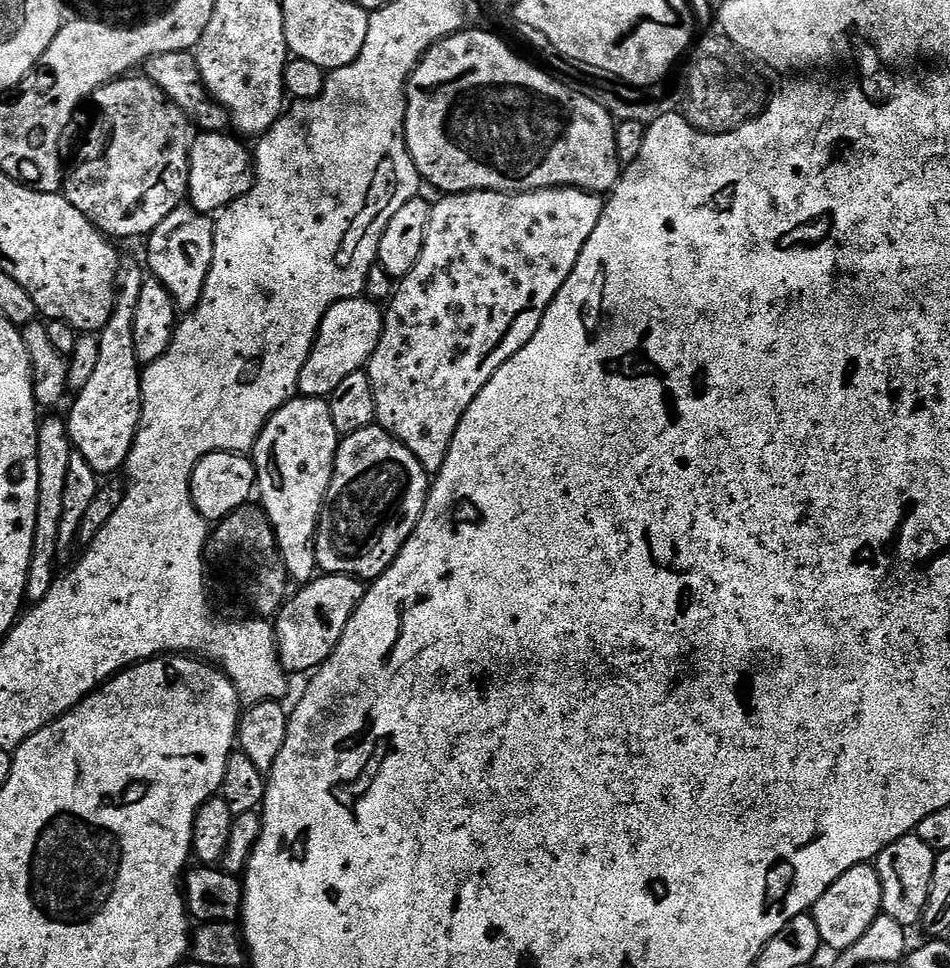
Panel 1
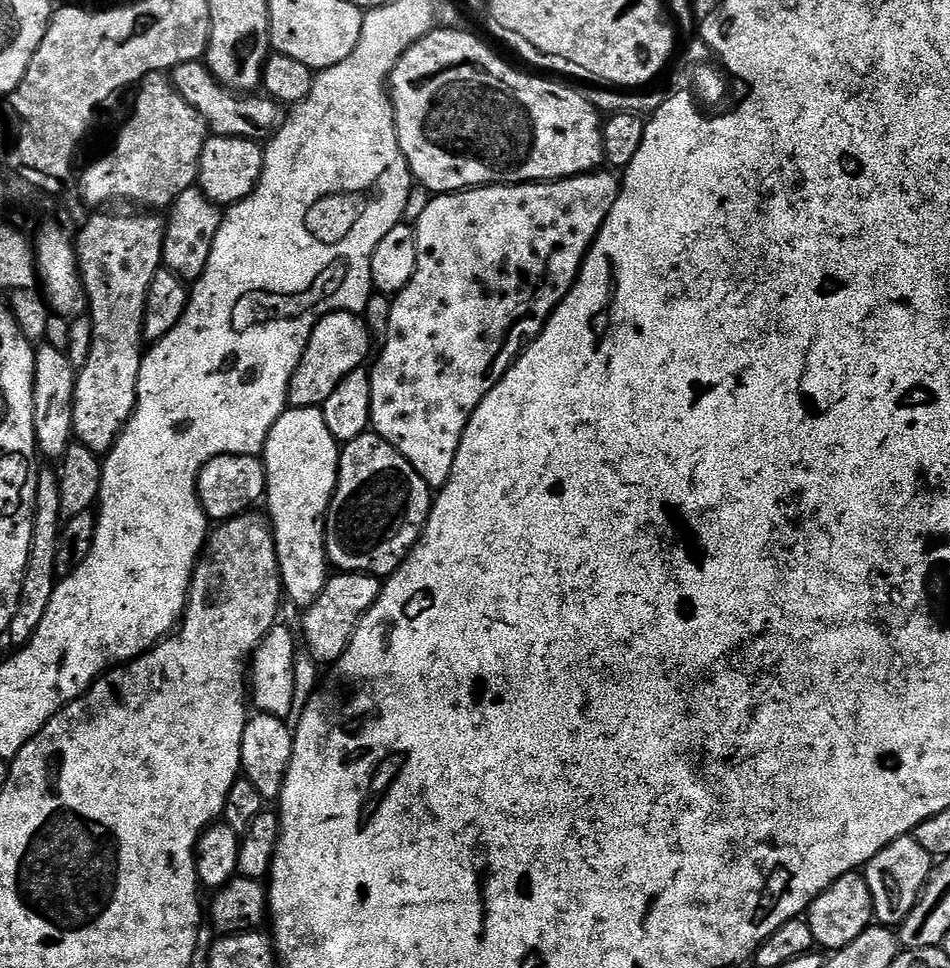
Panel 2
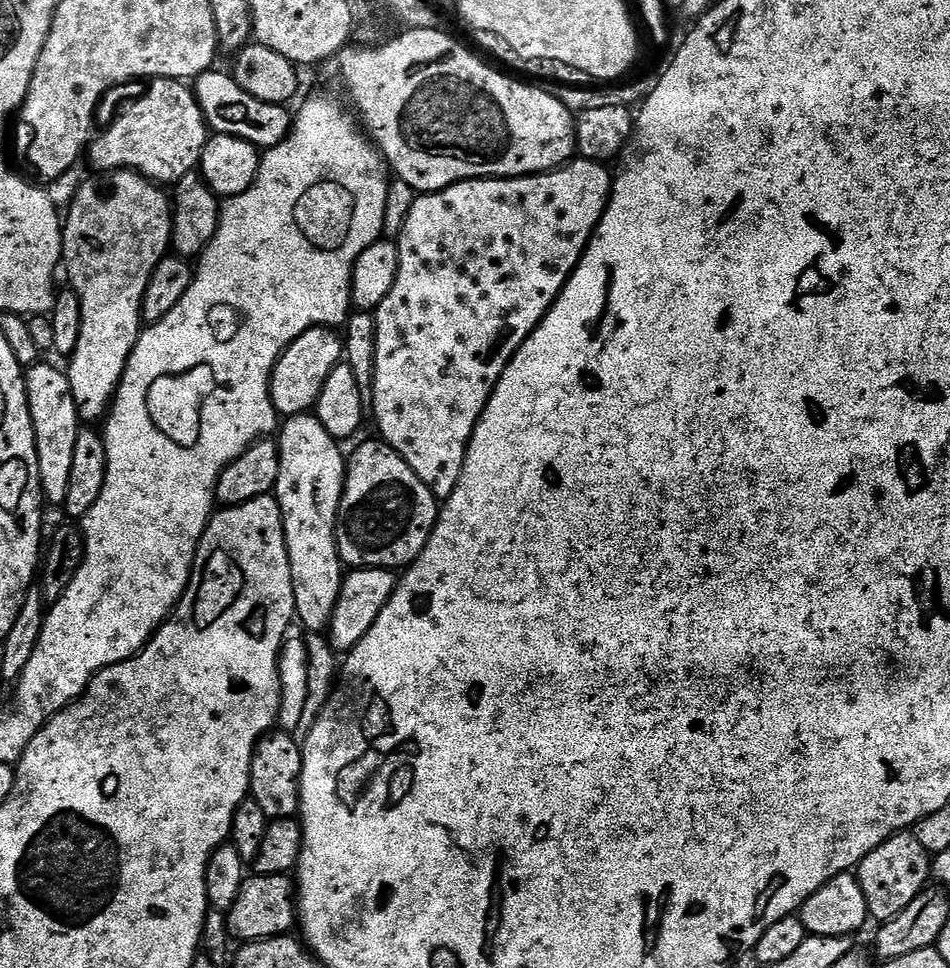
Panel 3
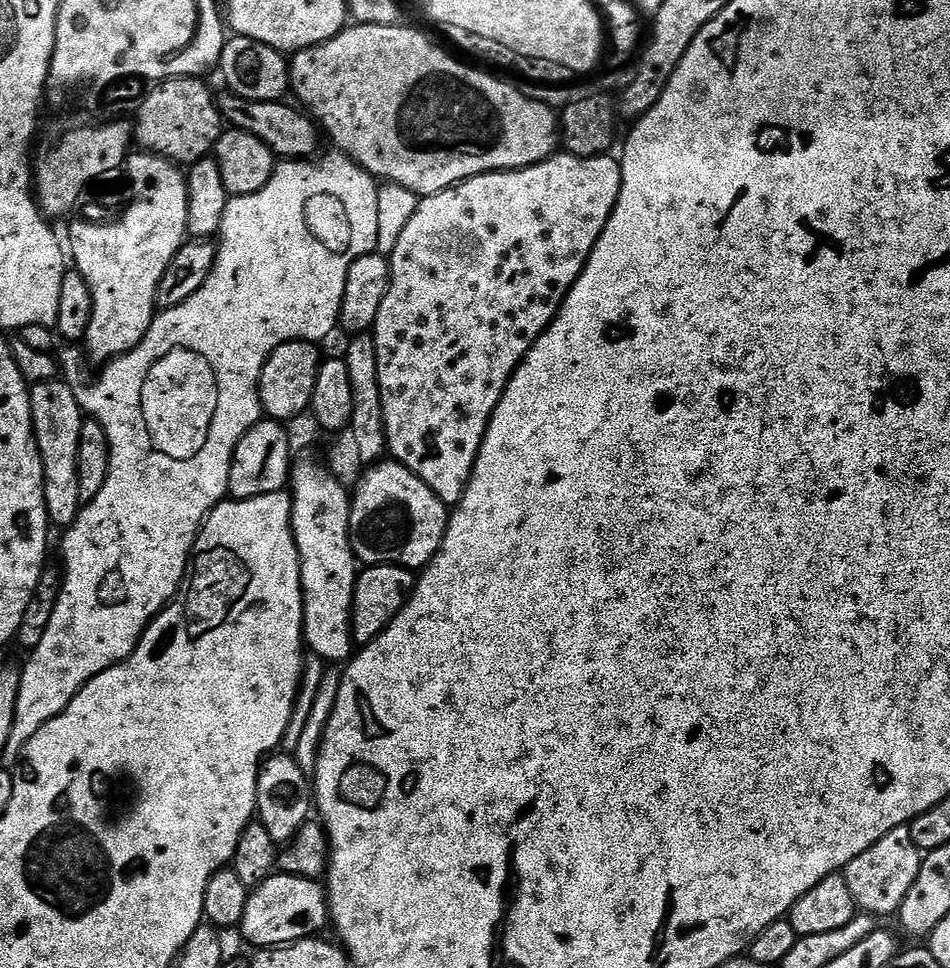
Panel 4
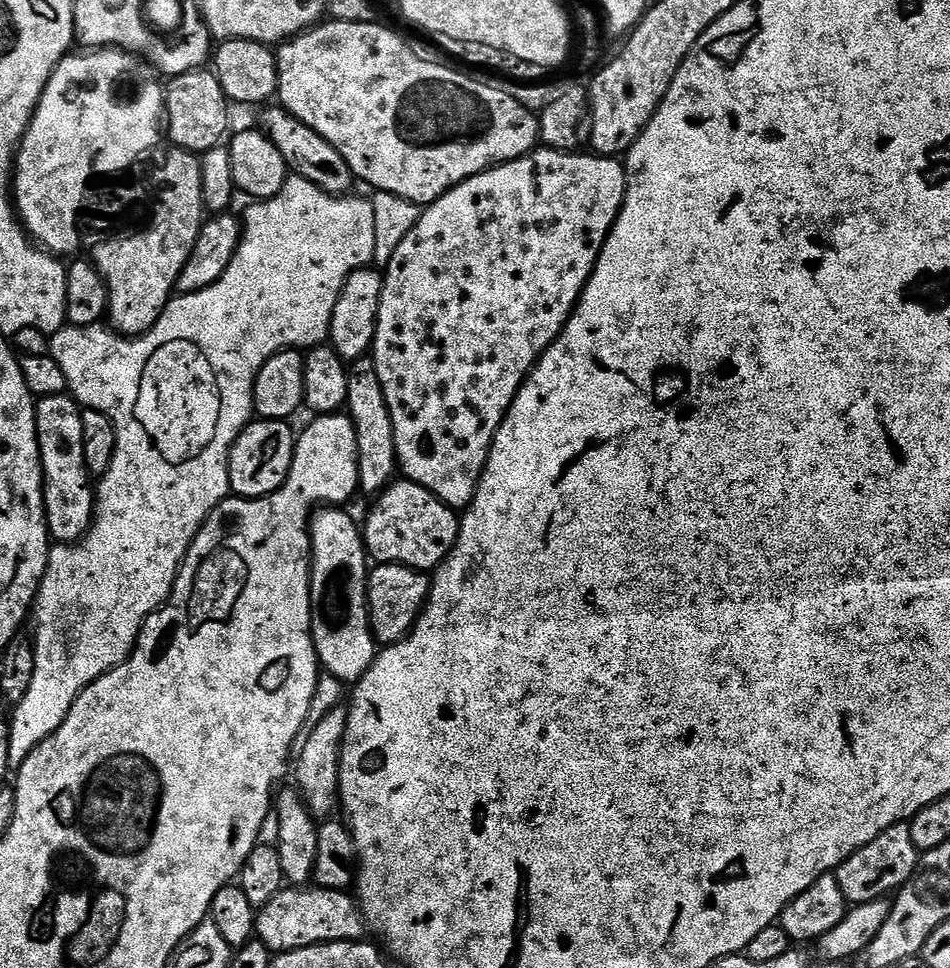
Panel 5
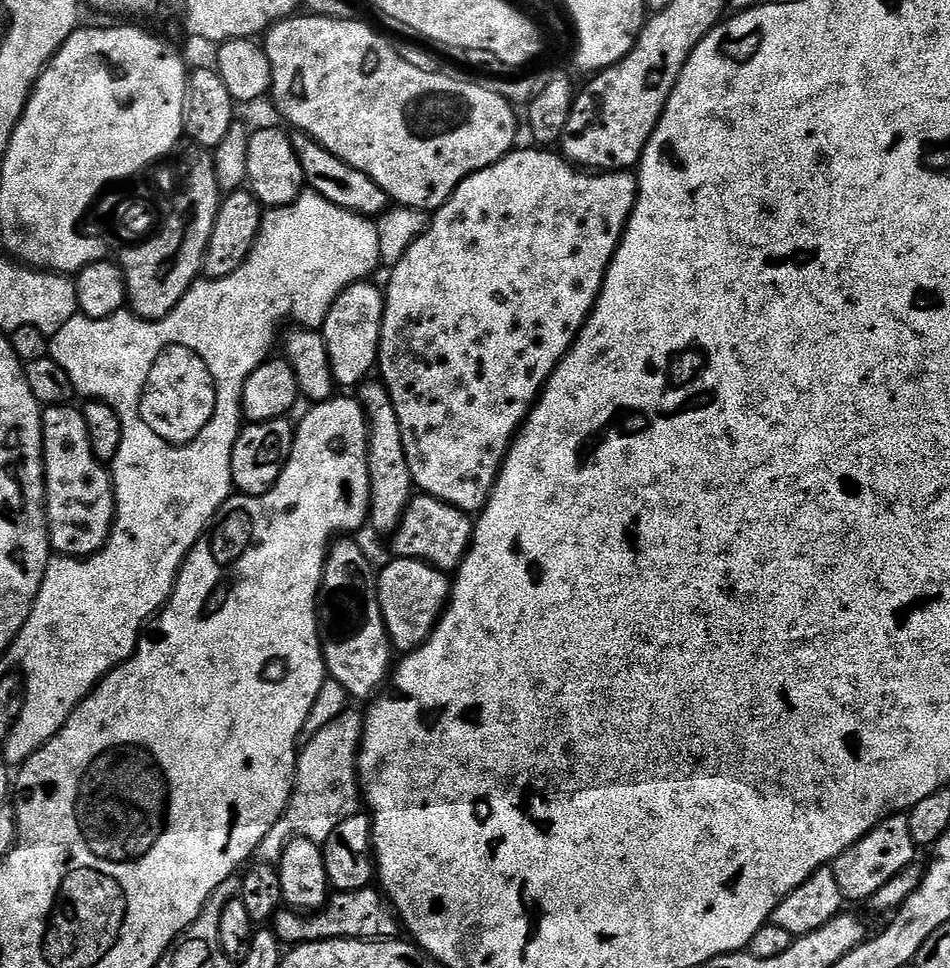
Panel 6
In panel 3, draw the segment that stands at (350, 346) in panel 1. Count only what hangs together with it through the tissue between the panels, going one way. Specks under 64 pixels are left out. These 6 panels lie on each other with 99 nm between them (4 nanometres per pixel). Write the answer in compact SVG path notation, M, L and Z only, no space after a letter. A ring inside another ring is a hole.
M331 327L306 330L292 343L276 363L272 372L272 401L281 417L303 416L311 413L318 402L318 394L326 386L326 380L346 356L346 344L341 333Z

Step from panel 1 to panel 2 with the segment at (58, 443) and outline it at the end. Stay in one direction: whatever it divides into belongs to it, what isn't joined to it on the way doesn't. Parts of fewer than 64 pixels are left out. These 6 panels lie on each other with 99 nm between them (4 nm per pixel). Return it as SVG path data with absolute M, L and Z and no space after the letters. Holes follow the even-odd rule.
M41 467L36 487L36 513L32 523L30 554L26 562L26 574L22 578L22 594L18 602L18 610L6 633L7 639L12 639L16 646L23 646L31 642L38 626L42 626L42 618L46 615L46 606L50 606L50 598L54 598L54 590L58 583L54 554L58 554L58 538L62 527L61 506L60 477L57 469Z

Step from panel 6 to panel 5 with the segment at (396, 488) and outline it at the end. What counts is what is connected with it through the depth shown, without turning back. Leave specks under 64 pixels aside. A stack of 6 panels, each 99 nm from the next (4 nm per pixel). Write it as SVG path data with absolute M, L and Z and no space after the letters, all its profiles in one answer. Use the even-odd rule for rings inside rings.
M370 358L351 361L346 386L346 415L352 420L358 442L359 491L365 492L368 498L375 498L397 479L398 461L394 446L394 422L390 422L390 410L386 406L386 394L382 394L382 382L378 382L376 363Z

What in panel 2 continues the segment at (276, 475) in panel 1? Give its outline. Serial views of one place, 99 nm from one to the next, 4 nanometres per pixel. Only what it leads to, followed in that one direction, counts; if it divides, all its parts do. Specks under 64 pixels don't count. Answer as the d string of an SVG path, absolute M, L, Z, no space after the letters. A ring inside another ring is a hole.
M289 407L274 422L264 443L266 509L276 539L282 592L307 610L322 594L330 579L328 552L324 548L324 522L336 489L341 445L326 426L323 407Z

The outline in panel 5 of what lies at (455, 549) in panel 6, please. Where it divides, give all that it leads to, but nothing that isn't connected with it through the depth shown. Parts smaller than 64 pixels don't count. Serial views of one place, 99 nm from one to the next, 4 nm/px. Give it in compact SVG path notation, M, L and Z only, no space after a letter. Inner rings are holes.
M407 478L393 480L371 504L372 509L369 510L368 517L362 520L362 535L364 547L376 564L401 564L407 568L435 570L451 554L456 539L460 537L460 516L434 494L430 494L430 490Z

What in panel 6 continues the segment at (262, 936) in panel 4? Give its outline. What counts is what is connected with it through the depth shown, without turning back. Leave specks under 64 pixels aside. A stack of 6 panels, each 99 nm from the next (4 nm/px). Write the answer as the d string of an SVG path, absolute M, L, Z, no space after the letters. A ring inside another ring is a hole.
M369 886L353 892L336 892L329 895L328 905L321 912L305 914L281 910L272 917L270 927L280 939L281 945L313 944L316 940L375 940L396 938L402 925L395 908L375 887Z

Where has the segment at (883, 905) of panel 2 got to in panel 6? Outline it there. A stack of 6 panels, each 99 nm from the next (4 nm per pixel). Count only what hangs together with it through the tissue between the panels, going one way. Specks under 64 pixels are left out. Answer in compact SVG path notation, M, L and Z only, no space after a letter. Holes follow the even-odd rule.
M897 814L888 816L880 821L880 825L874 830L870 830L854 846L850 846L838 859L833 860L830 867L834 874L834 879L838 882L838 890L842 890L845 901L860 900L866 902L894 874L906 870L917 859L918 845L910 834L910 822L907 815Z

